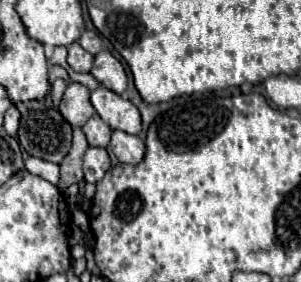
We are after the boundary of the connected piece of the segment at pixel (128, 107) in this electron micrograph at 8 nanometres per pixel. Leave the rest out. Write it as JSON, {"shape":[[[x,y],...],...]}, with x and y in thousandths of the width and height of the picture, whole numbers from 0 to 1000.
{"shape":[[[329,305],[322,319],[302,326],[302,369],[336,411],[336,426],[349,426],[349,440],[362,440],[375,461],[462,475],[468,461],[462,390],[409,340],[355,319],[349,305]]]}

